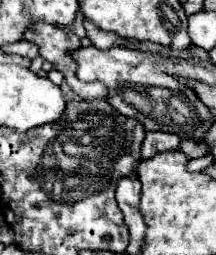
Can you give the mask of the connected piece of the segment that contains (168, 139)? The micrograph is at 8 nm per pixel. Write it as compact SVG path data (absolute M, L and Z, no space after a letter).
M146 133L142 143L142 159L150 159L160 151L174 151L180 145L180 137L172 133Z

